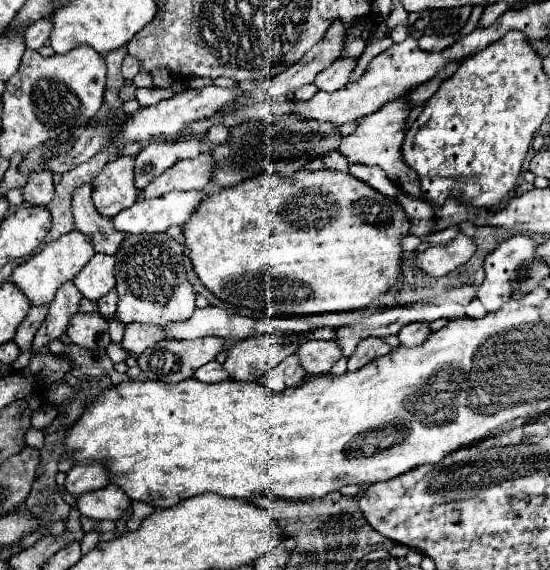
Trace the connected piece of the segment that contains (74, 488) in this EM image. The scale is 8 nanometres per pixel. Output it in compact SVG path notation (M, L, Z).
M92 463L92 465L76 465L68 471L66 475L66 491L78 499L78 495L90 493L90 491L98 491L102 487L106 487L108 481L108 473L106 467L102 463Z

